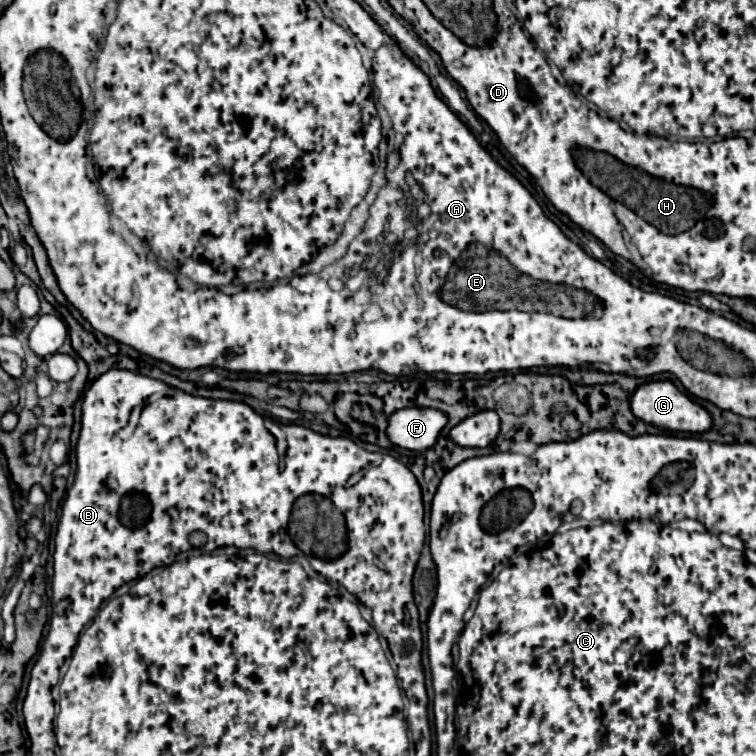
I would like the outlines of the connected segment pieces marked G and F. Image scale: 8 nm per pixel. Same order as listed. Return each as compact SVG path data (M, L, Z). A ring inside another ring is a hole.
M668 380L648 382L648 384L642 384L640 388L636 388L634 394L632 394L632 398L630 398L630 406L632 406L634 416L638 416L640 420L644 420L646 424L658 426L658 428L668 430L668 432L702 434L702 432L708 432L714 426L712 414L704 406L700 406L698 402L692 402L684 392L680 392Z
M404 408L390 416L386 434L390 442L400 448L424 452L430 450L444 426L448 424L448 416L442 410L434 408Z

